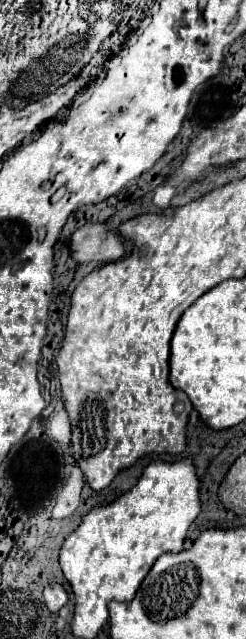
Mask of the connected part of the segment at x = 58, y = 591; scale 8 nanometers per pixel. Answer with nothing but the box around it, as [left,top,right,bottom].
[44,583,68,613]

